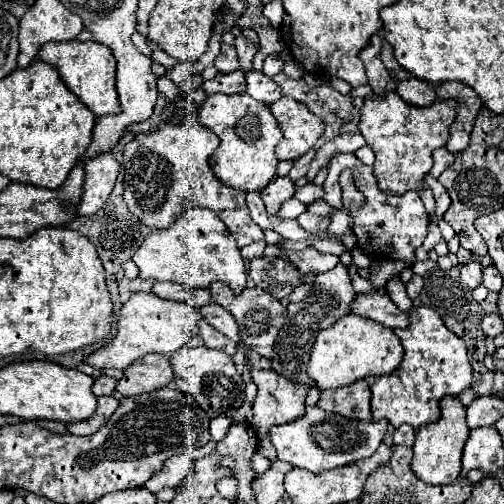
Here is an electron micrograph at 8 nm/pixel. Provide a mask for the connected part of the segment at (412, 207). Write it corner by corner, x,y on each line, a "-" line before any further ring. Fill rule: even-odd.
336,154
328,162
328,176
324,182
324,202
328,202
328,206
332,210
346,210
342,204
342,192
340,192
340,184
338,184
338,176
344,168
350,168
354,172
356,186
366,196
366,206
362,206
360,210
350,214
352,216
352,232
356,236
356,246
364,254
368,254
372,260
390,258
390,260
400,260
400,262
406,262
408,266
412,266
416,262
414,250
424,242
426,230
430,224
430,216
426,214
418,192
410,190
402,198
390,196
390,194
378,190
372,166
364,166
354,154

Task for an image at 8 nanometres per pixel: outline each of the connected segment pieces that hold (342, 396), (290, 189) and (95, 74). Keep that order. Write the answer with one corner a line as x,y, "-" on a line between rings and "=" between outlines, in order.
358,380
348,386
340,388
328,388
320,392
320,400
316,404
322,410
362,420
362,422
372,422
372,412
370,412
370,388
366,380
=
274,176
272,182
260,192
268,214
276,214
280,210
280,206
288,198
292,198
292,194
294,194
294,182
288,176
282,176
282,178
=
46,42
38,54
40,60
48,64
56,64
60,78
64,80
66,88
80,98
80,102
90,108
96,116
104,114
118,114
120,100
116,94
116,58
112,50
98,42

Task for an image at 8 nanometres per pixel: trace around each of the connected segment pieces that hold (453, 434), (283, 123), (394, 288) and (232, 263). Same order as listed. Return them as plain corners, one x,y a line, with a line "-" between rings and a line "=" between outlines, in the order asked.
444,396
440,400
440,420
434,424
420,426
416,432
416,442
414,442
414,458
410,462
412,472
426,484
452,484
458,474
460,474
460,458
462,458
462,448
468,436
468,426
466,426
466,408
454,398
454,396
=
284,96
278,102
270,104
270,110
284,134
282,144
276,146
278,160
300,158
316,144
316,140
324,132
322,120
318,120
318,116
314,116
302,102
294,98
=
400,274
394,275
385,286
391,300
403,312
409,312
412,308
412,300
408,297
406,286
400,279
=
190,208
178,216
170,228
148,234
132,260
140,268
140,278
178,282
186,288
208,288
214,280
228,284
234,292
246,288
246,264
236,240
222,220
218,220
216,212
210,212
208,208

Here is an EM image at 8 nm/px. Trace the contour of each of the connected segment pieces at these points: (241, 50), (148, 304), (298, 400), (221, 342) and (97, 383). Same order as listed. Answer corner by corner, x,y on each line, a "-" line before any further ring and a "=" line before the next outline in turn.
236,36
234,46
236,46
236,50
238,50
240,70
250,72
250,70
252,70
252,58
254,58
254,54
256,54
256,46
254,46
252,42
248,42
244,36
=
136,292
120,310
118,320
118,334
100,350
86,356
86,362
90,366
98,368
120,368
124,370
134,360
138,360
144,354
158,352
162,356
172,356
176,350
180,350
184,344
190,342
192,336
198,334
198,322
202,320
200,310
184,304
184,302
170,302
160,300
152,292
=
254,366
250,368
250,376
258,386
258,396
254,400
254,420
250,426
260,438
268,436
270,426
302,416
308,384
296,384
274,370
262,370
=
202,320
200,324
200,336
204,338
204,346
226,352
230,356
236,354
236,344
230,344
230,340
226,340
226,336
222,336
214,326
210,326
206,320
=
102,374
102,376
98,376
96,380
94,380
94,386
92,386
92,392
96,394
96,396
104,396
104,394
112,394
114,392
114,388
116,388
116,378
110,378
110,376
106,376
106,374

